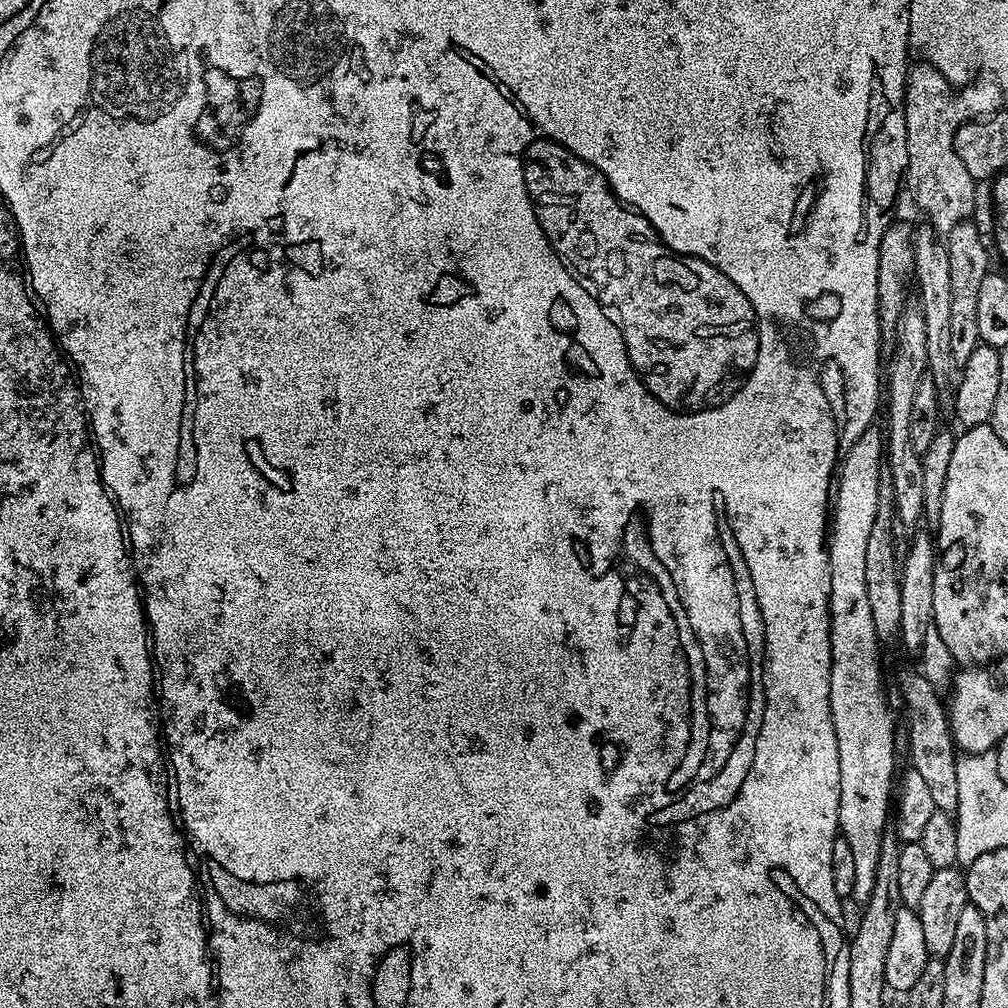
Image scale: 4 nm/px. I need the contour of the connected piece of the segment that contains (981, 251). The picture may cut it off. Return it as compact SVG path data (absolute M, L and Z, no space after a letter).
M971 222L954 226L954 230L946 233L948 257L950 258L950 343L954 362L962 366L970 354L974 354L977 344L980 343L978 334L978 289L982 287L982 278L989 274L986 246L982 246L978 238L978 230Z

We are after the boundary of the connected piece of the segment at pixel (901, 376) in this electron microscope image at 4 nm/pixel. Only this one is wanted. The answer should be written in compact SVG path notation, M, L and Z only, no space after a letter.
M918 306L905 307L900 316L900 323L894 329L896 335L896 349L892 352L892 358L886 362L886 408L888 404L888 434L886 432L886 470L894 482L894 506L896 518L900 519L903 526L909 530L921 527L924 519L923 503L925 501L925 484L922 475L922 460L918 450L914 450L910 443L910 406L914 406L914 394L918 391L918 382L928 371L928 359L926 358L926 322L922 318L922 310Z

